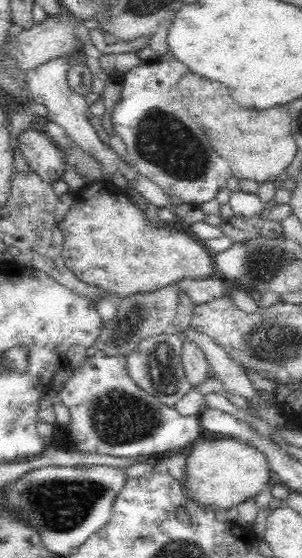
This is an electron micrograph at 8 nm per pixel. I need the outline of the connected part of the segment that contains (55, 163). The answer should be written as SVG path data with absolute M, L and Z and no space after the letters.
M28 127L16 138L18 147L30 169L49 183L61 179L67 168L63 154L47 134Z

